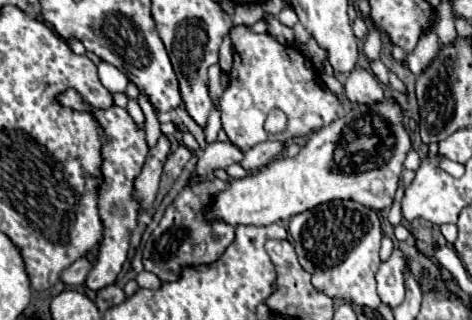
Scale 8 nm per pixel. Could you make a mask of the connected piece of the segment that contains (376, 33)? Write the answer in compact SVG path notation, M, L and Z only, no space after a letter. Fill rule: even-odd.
M373 27L371 33L367 35L367 41L365 41L365 55L369 61L379 59L379 51L381 51L381 29Z

